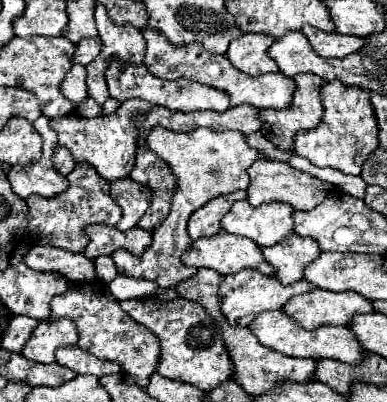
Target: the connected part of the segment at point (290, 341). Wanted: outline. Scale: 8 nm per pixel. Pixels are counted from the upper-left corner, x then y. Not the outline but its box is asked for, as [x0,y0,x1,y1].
[249,311,365,365]

